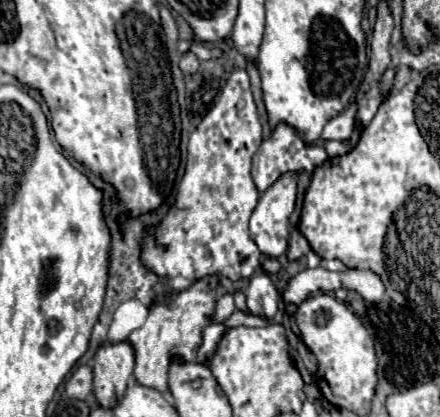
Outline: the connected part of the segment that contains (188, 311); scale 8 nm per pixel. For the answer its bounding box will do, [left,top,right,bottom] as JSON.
[127,274,219,392]

